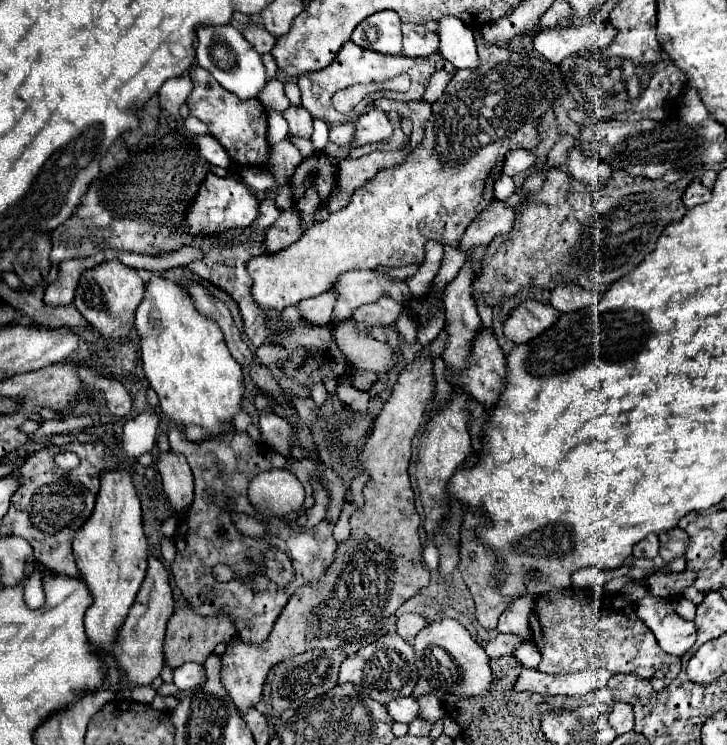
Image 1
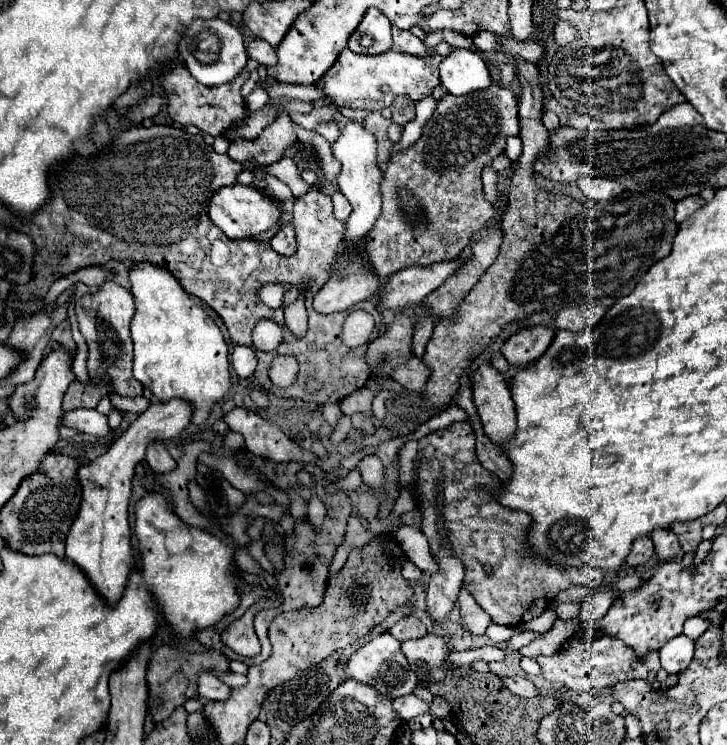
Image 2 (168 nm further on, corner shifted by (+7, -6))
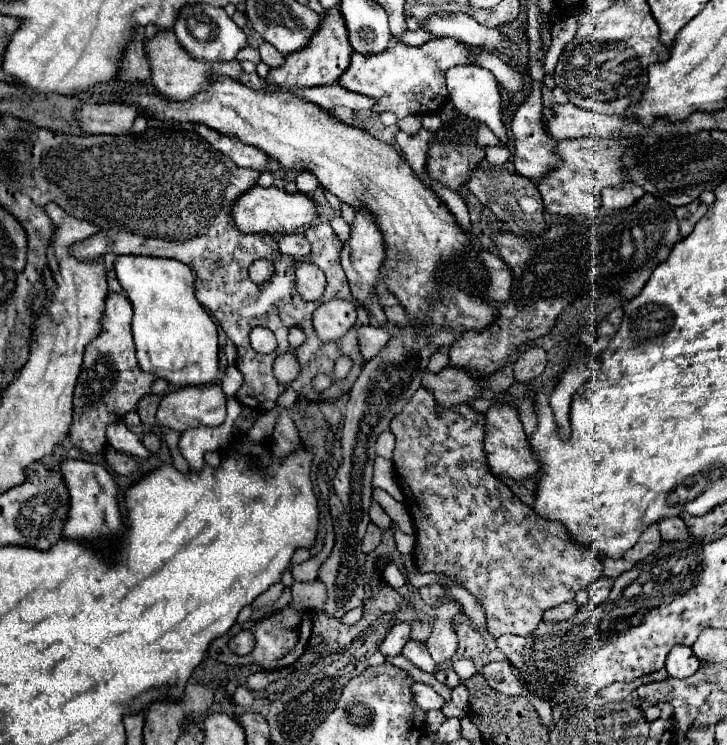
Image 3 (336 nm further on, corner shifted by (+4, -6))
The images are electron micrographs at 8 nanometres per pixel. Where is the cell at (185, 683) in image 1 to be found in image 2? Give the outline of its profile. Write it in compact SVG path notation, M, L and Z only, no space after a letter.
M199 672L197 676L197 696L201 700L225 700L229 696L229 686L209 672Z

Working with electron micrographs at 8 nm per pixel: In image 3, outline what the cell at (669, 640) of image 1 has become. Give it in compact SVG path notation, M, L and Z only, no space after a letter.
M674 646L666 658L666 670L672 678L688 678L698 670L700 662L688 646Z

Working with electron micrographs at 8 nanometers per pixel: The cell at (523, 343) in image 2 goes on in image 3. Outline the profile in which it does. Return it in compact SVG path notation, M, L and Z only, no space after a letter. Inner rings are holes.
M528 348L514 364L514 378L520 384L526 384L538 378L546 368L546 352L542 348ZM540 364L540 368L536 368Z

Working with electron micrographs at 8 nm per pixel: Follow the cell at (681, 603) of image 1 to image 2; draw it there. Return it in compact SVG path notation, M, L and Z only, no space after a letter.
M699 616L689 618L689 620L685 620L685 624L683 624L683 634L689 636L691 640L697 640L705 630L707 630L707 622L705 622L703 618L699 618Z

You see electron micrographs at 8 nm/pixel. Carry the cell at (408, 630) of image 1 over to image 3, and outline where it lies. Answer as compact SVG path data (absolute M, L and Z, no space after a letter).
M420 620L412 622L412 634L410 634L412 640L426 642L430 634L432 634L432 622L420 622Z

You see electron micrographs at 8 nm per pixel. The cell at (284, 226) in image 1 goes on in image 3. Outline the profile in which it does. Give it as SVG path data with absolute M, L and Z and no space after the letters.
M286 234L280 238L280 252L294 256L294 258L304 258L310 252L310 244L304 234Z

